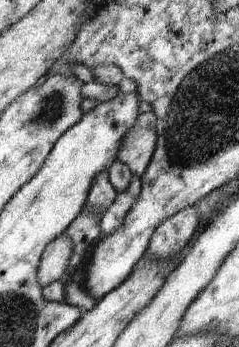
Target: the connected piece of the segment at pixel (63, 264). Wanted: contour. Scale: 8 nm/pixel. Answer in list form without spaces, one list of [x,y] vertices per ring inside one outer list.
[[[63,234],[53,239],[45,248],[37,269],[38,283],[47,286],[49,283],[64,280],[70,270],[69,257],[73,243]]]

